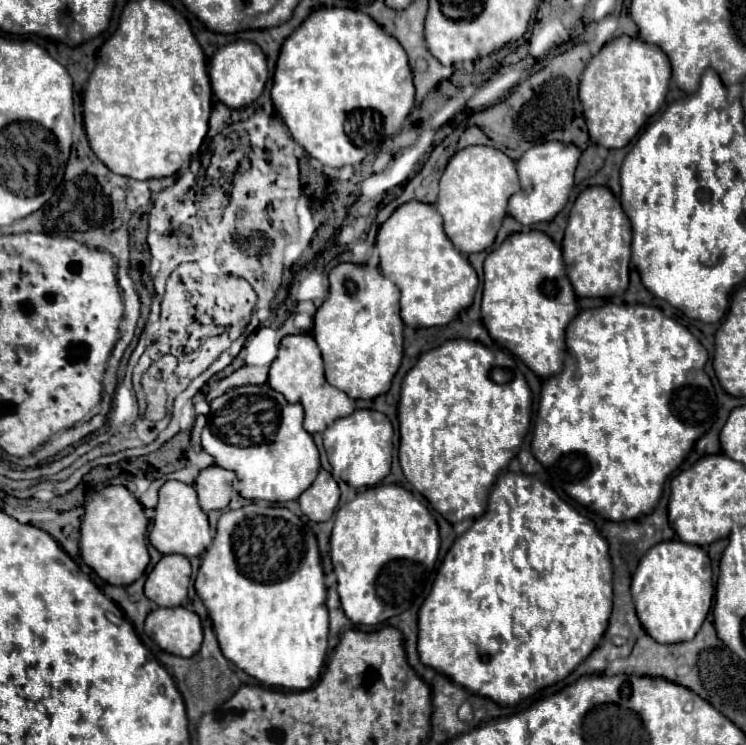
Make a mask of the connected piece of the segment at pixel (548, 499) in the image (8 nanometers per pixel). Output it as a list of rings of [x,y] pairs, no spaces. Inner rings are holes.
[[[502,472],[498,476],[498,486],[494,488],[494,492],[490,496],[488,510],[460,538],[456,538],[456,542],[452,544],[452,548],[444,556],[444,562],[438,568],[432,592],[428,594],[426,602],[422,604],[422,608],[418,612],[418,628],[420,628],[418,630],[418,652],[420,652],[420,660],[426,666],[436,668],[440,674],[444,674],[446,678],[450,678],[456,684],[462,684],[466,690],[492,698],[500,704],[510,702],[508,706],[514,706],[514,702],[518,704],[518,700],[534,696],[540,688],[546,688],[550,684],[564,680],[598,646],[602,634],[606,632],[610,612],[612,612],[612,562],[610,562],[610,554],[608,554],[608,542],[600,536],[594,522],[592,526],[590,518],[580,516],[574,508],[570,508],[564,500],[560,500],[560,496],[552,488],[544,486],[536,476]],[[518,560],[520,560],[518,574],[514,574],[514,570],[510,570],[510,574],[504,574],[512,564],[516,566]]]

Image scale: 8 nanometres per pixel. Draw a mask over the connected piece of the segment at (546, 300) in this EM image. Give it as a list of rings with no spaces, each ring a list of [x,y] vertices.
[[[538,230],[510,234],[484,260],[482,322],[490,336],[518,356],[536,376],[550,378],[564,362],[564,332],[576,316],[576,294],[564,270],[560,248]]]

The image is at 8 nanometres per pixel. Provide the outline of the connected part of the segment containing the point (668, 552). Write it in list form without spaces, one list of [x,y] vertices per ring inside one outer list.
[[[668,540],[652,546],[640,560],[630,591],[644,630],[660,644],[686,642],[696,636],[713,606],[714,584],[708,554],[694,544]]]

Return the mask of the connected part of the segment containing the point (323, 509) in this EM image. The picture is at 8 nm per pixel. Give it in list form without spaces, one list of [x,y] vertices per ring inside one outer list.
[[[320,470],[312,486],[298,498],[302,512],[314,522],[326,522],[332,518],[340,498],[340,488],[330,472]]]

